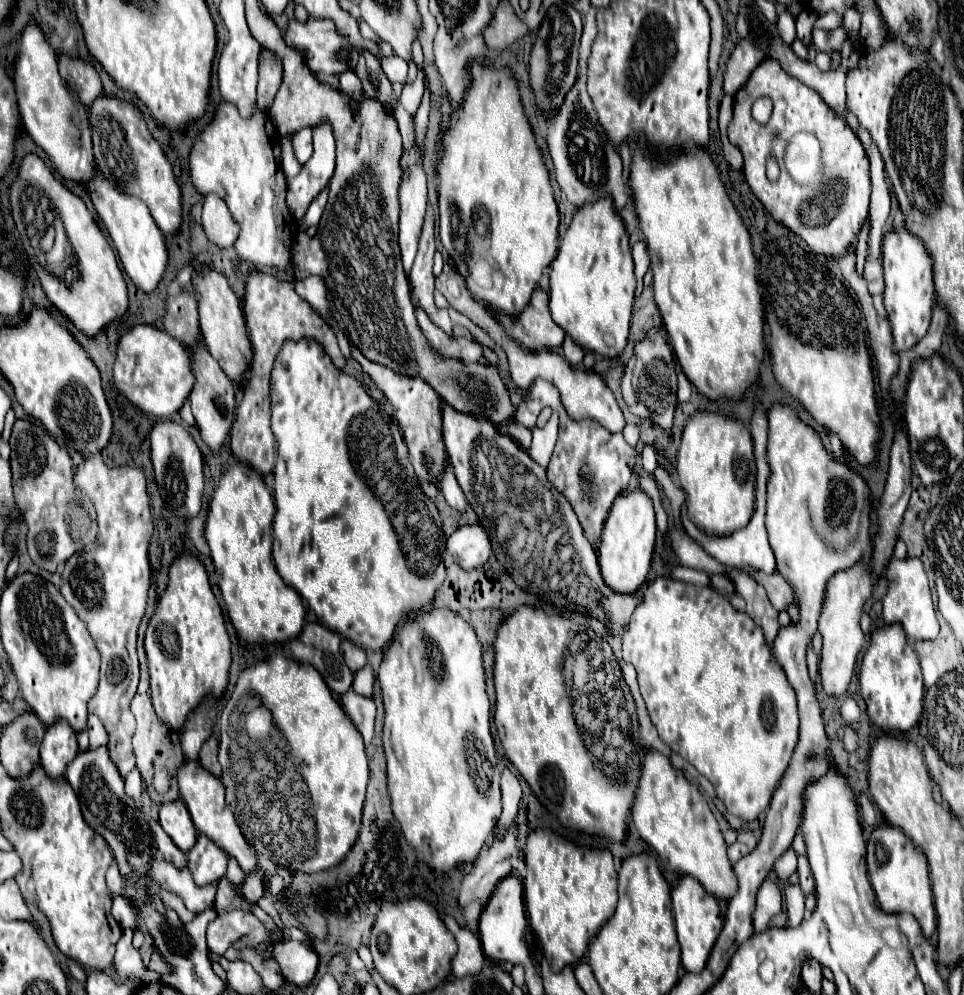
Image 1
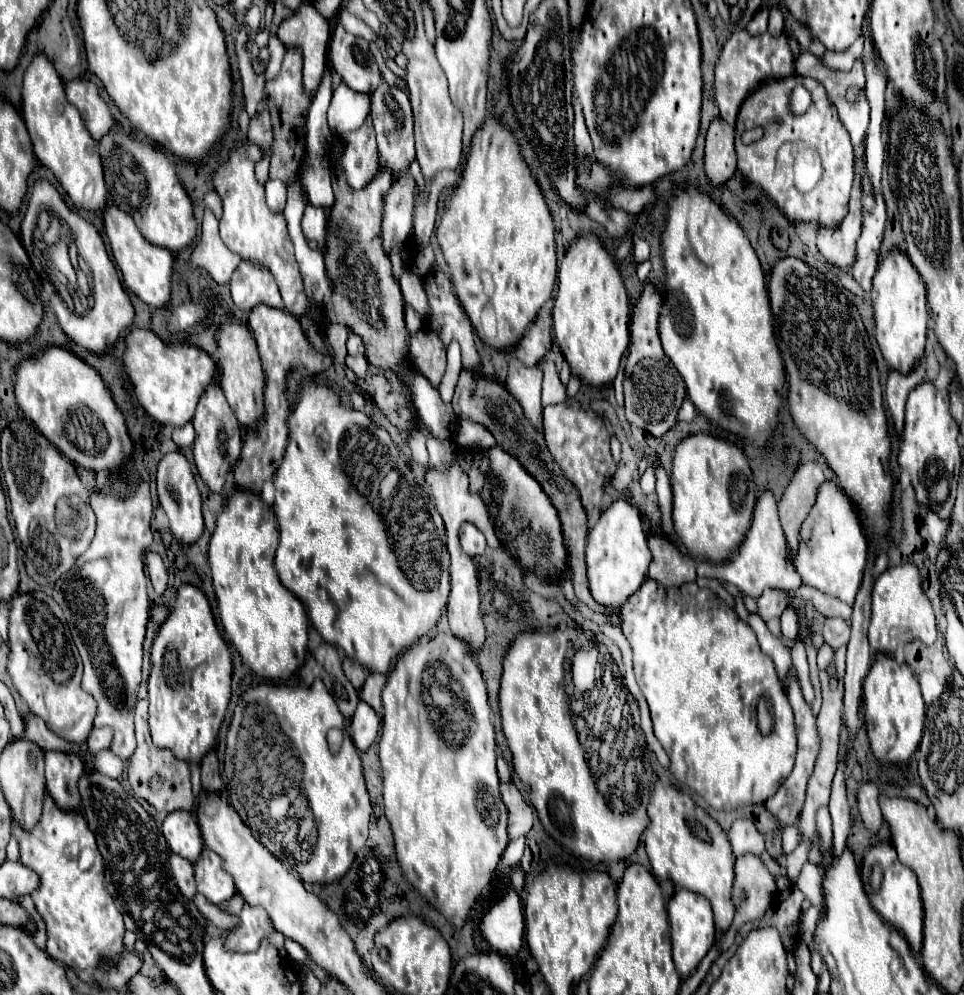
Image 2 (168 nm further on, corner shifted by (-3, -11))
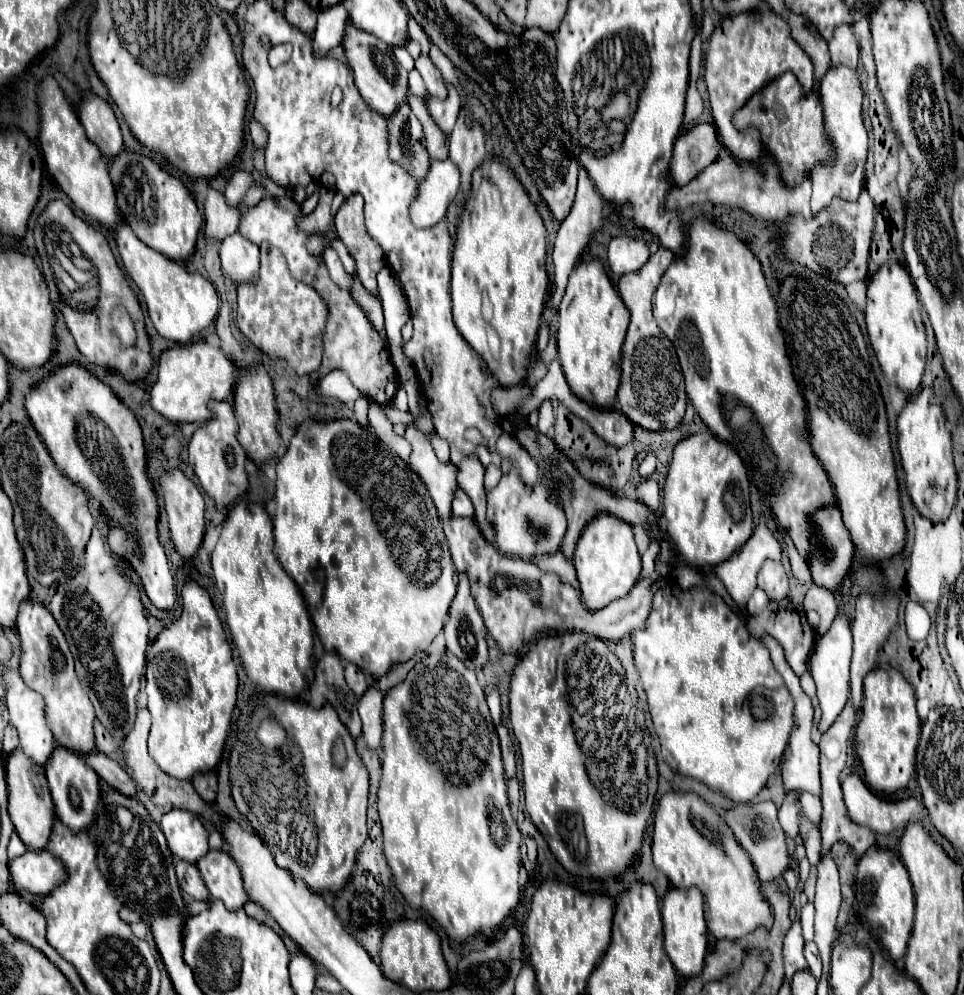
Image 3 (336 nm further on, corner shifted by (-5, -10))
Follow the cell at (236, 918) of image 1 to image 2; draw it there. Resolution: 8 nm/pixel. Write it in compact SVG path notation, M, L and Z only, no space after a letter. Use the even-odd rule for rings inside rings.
M246 905L240 913L240 923L226 929L226 951L258 951L262 939L276 933L270 917L260 907Z

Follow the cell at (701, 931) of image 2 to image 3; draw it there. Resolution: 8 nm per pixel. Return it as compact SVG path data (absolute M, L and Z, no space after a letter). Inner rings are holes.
M670 888L662 898L662 922L664 922L664 948L670 956L678 974L686 978L694 978L702 972L706 946L708 946L708 932L704 920L704 904L702 894L696 888Z

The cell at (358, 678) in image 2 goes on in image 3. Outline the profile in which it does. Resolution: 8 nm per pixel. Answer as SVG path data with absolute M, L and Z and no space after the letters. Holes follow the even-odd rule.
M346 664L346 682L348 682L348 686L354 690L356 696L362 696L362 694L368 690L366 676L364 676L364 672L362 672L358 666Z

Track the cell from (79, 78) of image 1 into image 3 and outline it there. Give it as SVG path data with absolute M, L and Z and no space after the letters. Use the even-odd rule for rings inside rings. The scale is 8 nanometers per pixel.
M88 94L78 108L78 118L86 130L86 136L106 158L116 158L120 154L124 148L122 132L112 108L102 98Z

